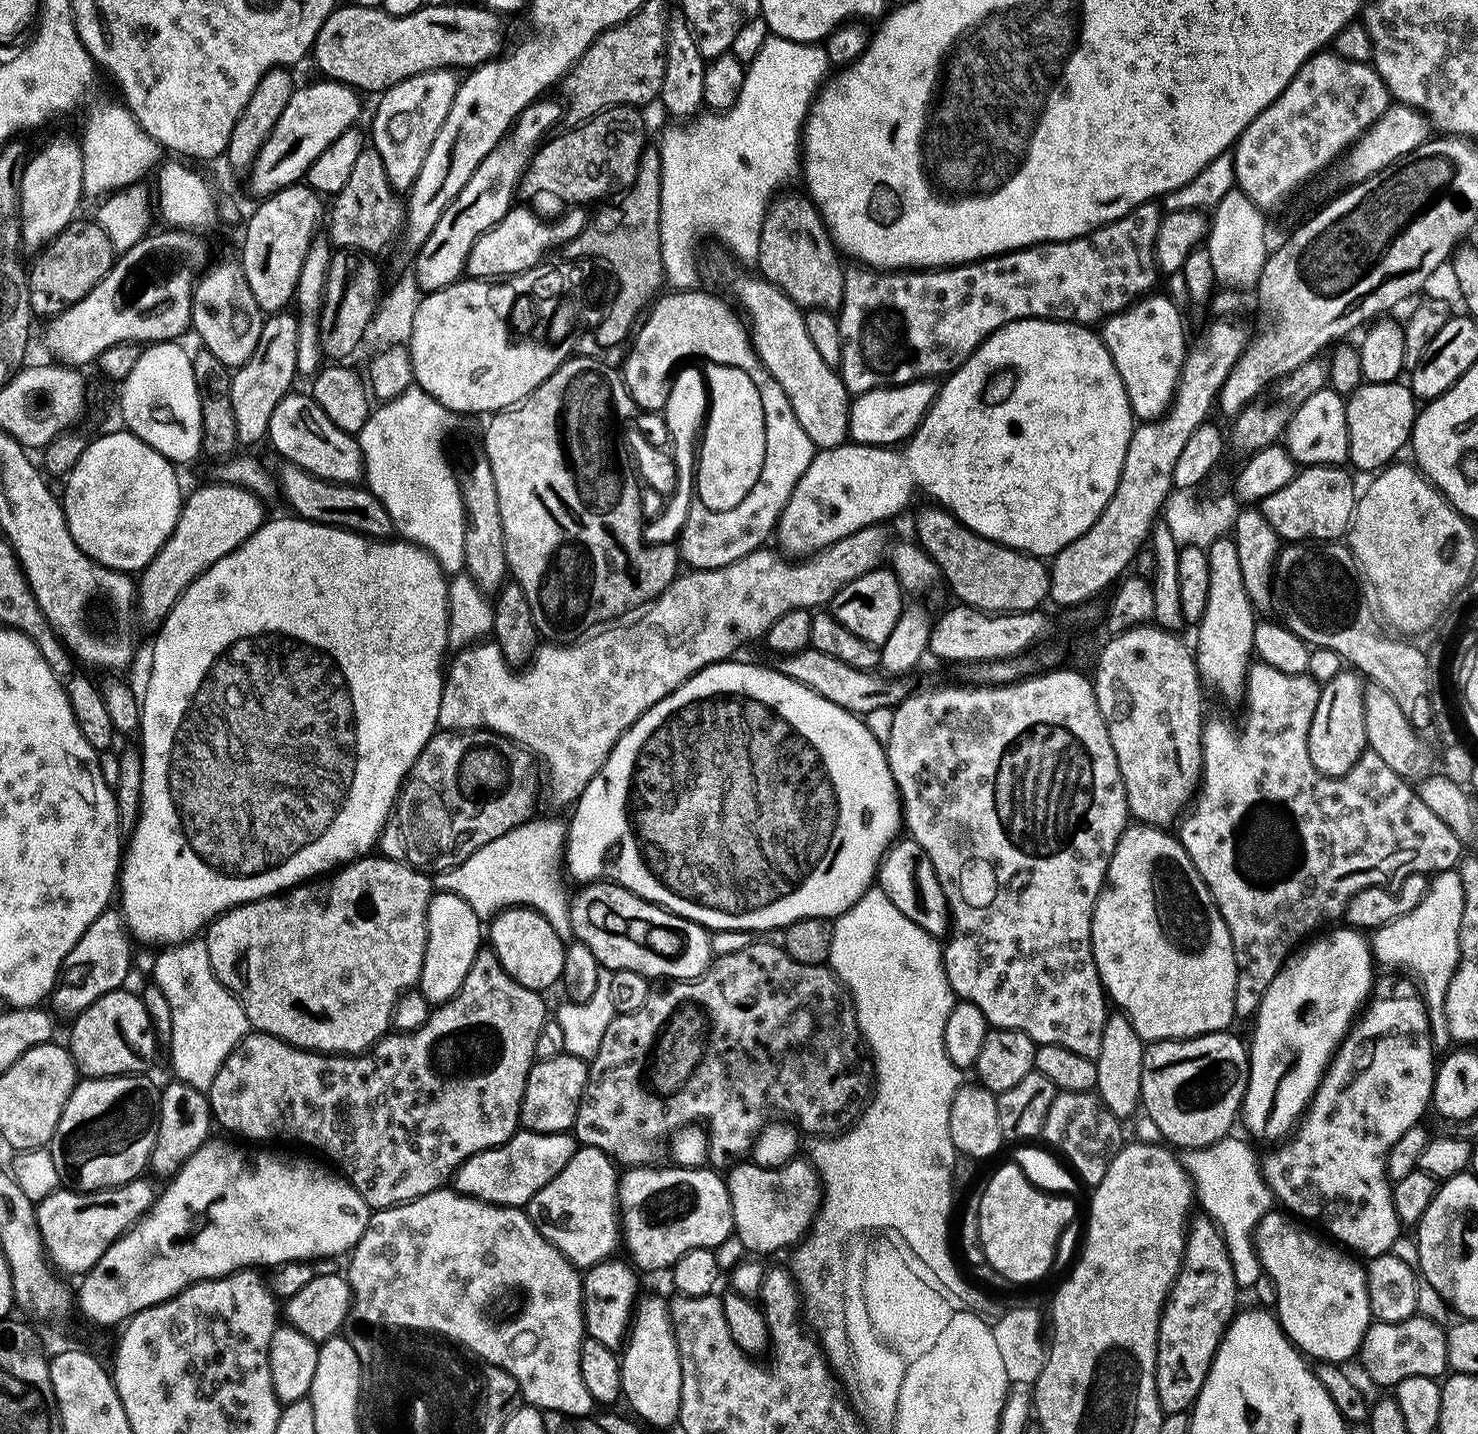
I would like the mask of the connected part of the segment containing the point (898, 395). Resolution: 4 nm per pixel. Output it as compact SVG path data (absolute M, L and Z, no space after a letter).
M935 379L915 380L909 384L894 384L859 393L848 410L848 435L855 443L873 446L896 446L916 433L924 415L936 400Z

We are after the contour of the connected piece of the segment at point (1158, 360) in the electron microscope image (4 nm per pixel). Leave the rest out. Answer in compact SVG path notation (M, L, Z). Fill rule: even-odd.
M1149 294L1107 317L1098 332L1122 378L1132 415L1140 422L1159 420L1171 408L1190 347L1189 341L1184 341L1184 320L1175 302L1156 295Z

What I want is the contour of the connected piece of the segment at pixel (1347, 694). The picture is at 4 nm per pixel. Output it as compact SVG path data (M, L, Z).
M1342 670L1334 678L1323 681L1308 722L1308 753L1310 762L1322 774L1344 776L1358 762L1368 748L1366 718L1364 717L1364 690L1361 677L1352 670Z

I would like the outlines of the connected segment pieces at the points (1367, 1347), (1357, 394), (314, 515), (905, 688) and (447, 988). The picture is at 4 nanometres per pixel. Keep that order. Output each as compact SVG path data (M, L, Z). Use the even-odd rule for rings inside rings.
M1423 1314L1411 1316L1397 1324L1373 1322L1364 1336L1364 1345L1359 1350L1358 1360L1364 1363L1369 1378L1376 1384L1395 1386L1402 1382L1402 1378L1411 1376L1440 1378L1449 1371L1445 1333L1443 1327L1440 1329Z
M1398 380L1390 383L1366 382L1347 397L1348 460L1367 474L1391 463L1411 439L1418 404L1411 387L1400 383Z
M284 462L281 465L280 476L278 472L278 492L280 496L284 495L285 502L292 507L293 517L309 520L312 524L328 524L332 528L342 528L349 534L367 536L370 540L388 542L393 539L396 528L390 513L367 486L361 486L359 483L335 484L311 476L296 464Z
M811 646L795 652L792 656L785 656L779 661L779 671L784 675L802 682L810 690L822 694L834 706L842 706L847 712L867 714L879 708L895 708L902 703L910 693L910 686L904 678L885 678L879 671L858 670L830 654L822 654Z
M436 890L430 898L426 930L426 954L422 962L418 991L428 1000L429 1005L435 1006L445 1004L450 998L454 998L454 994L458 994L482 947L482 919L458 894Z

